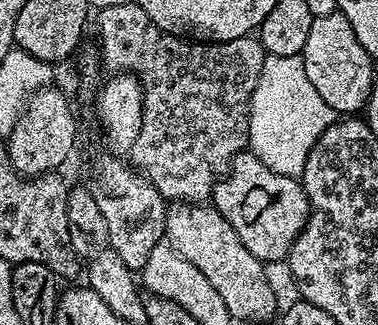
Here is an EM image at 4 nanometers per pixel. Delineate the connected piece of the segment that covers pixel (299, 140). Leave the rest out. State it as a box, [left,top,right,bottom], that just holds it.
[248,55,336,176]

